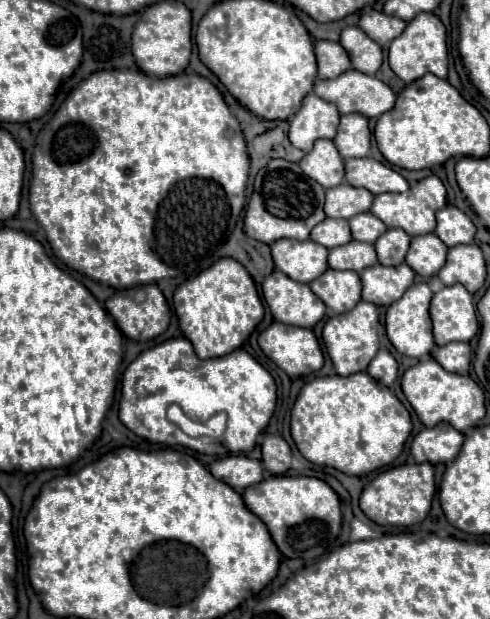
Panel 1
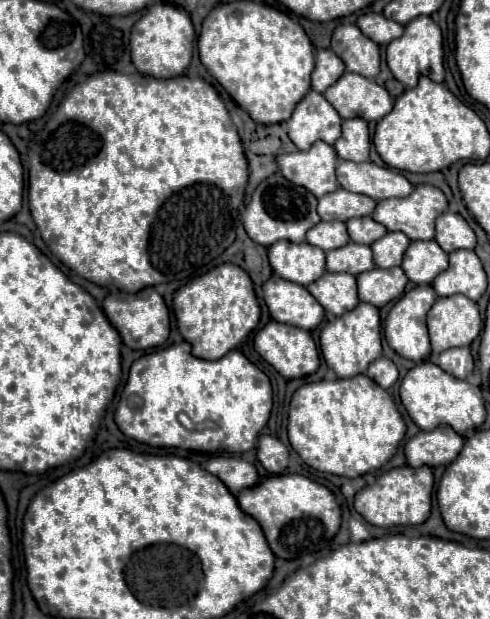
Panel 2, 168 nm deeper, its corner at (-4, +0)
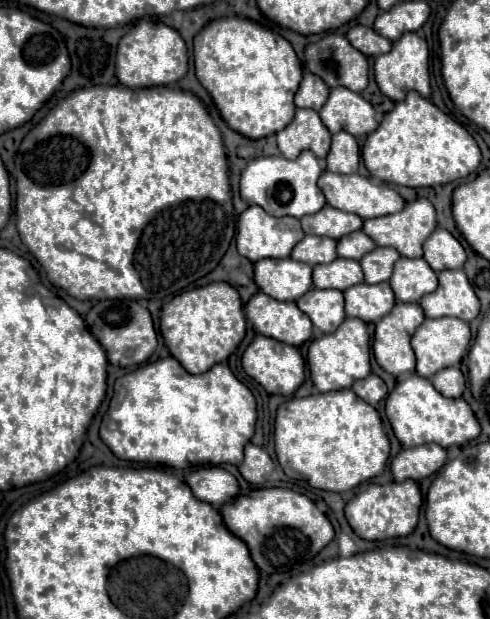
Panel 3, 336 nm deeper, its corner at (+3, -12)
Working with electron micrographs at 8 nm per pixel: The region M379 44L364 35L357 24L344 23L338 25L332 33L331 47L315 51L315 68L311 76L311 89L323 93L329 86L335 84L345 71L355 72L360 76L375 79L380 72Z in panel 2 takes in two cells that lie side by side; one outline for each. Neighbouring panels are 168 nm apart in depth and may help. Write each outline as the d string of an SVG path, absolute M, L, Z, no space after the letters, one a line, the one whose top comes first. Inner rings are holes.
M357 24L338 25L332 33L331 51L346 65L346 71L375 79L380 72L379 44L364 35Z
M331 47L315 51L315 68L311 76L311 89L323 93L335 84L346 71L346 65L339 56L331 51Z

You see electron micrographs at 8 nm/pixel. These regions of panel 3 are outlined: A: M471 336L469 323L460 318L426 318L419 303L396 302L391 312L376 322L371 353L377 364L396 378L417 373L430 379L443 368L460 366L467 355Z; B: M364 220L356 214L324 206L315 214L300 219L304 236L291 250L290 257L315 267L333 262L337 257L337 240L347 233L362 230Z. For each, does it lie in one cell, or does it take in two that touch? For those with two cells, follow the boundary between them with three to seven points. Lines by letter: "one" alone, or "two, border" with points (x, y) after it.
A: two, border (425, 316), (412, 333), (409, 342), (410, 348), (414, 353), (414, 372)
B: two, border (304, 235), (322, 235), (331, 237), (336, 241)

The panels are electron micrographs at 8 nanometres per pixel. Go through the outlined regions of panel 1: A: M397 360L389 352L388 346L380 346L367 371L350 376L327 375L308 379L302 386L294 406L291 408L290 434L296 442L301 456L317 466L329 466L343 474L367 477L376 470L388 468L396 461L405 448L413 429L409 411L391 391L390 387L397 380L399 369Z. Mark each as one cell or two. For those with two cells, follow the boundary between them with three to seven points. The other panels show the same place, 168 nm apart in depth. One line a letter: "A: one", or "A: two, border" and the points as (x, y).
A: two, border (367, 371), (372, 378), (389, 388)

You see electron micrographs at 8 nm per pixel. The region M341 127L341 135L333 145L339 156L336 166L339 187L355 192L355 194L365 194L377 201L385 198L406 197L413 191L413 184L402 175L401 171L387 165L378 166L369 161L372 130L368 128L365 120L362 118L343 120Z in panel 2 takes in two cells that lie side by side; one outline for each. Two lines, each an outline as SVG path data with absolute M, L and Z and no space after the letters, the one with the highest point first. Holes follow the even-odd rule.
M362 118L342 121L341 135L333 145L339 159L352 162L369 161L372 130Z
M339 159L336 166L339 187L355 194L365 194L373 200L406 197L413 191L413 184L401 171L374 162L352 162Z

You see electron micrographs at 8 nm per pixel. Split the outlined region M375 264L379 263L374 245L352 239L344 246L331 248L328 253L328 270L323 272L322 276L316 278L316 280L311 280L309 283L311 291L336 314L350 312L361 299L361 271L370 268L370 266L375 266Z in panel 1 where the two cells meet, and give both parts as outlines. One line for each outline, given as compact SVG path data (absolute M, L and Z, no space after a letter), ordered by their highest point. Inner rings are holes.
M352 239L344 246L331 248L328 253L328 267L334 270L351 270L360 274L375 264L379 263L374 245L358 240Z
M328 267L322 276L311 280L311 291L336 314L350 312L361 299L362 281L354 271L340 271Z

